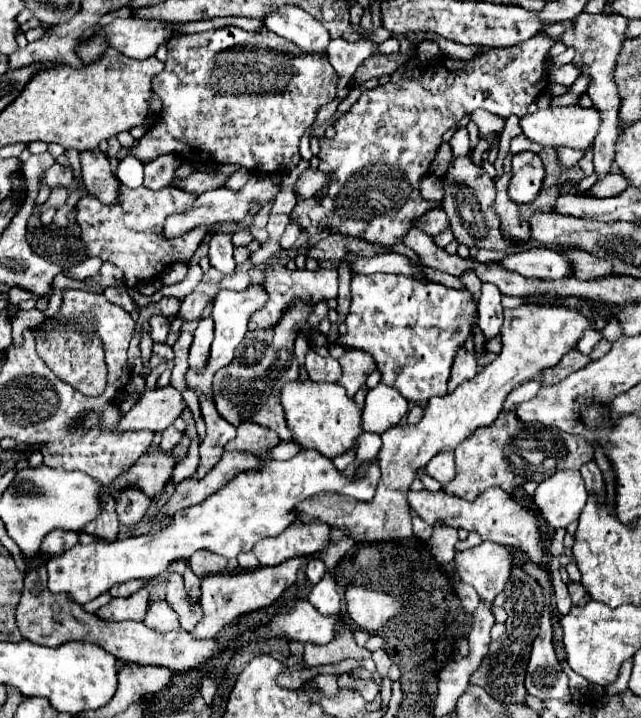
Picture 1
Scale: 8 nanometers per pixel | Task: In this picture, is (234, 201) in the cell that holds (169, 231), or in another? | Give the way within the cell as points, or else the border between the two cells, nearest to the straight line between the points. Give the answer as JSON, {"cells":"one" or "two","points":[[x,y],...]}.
{"cells":"one","points":[[201,213]]}

